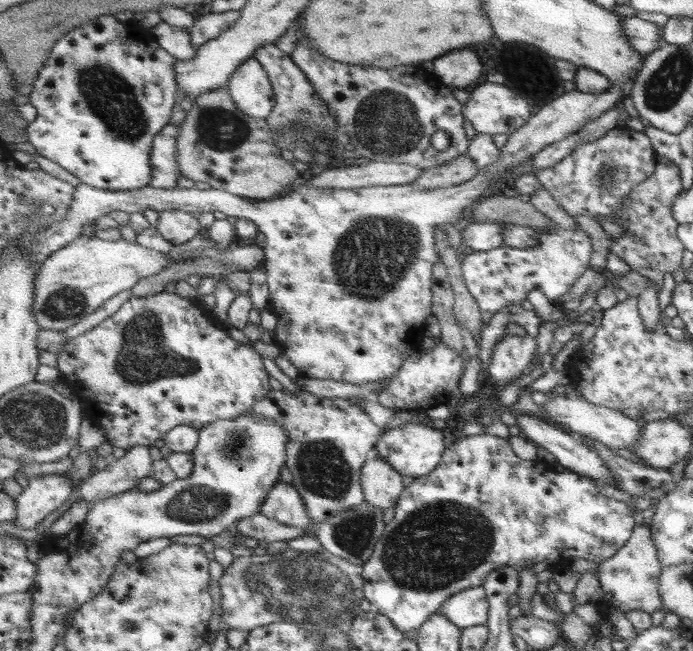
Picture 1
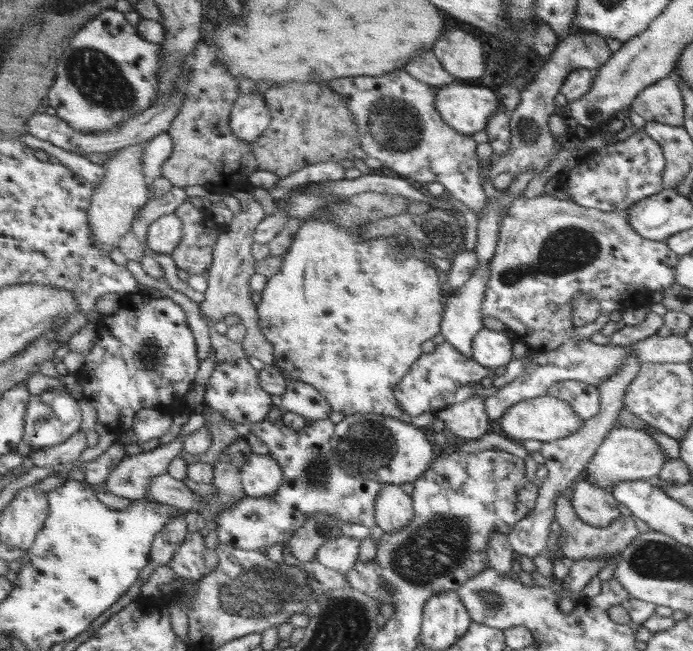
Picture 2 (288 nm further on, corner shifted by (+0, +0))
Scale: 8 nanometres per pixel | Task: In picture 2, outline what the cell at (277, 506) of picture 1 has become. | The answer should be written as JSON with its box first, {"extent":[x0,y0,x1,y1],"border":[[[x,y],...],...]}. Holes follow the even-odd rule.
{"extent":[239,454,285,498],"border":[[[251,454],[239,480],[243,482],[245,498],[271,498],[283,486],[285,474],[271,456]]]}

